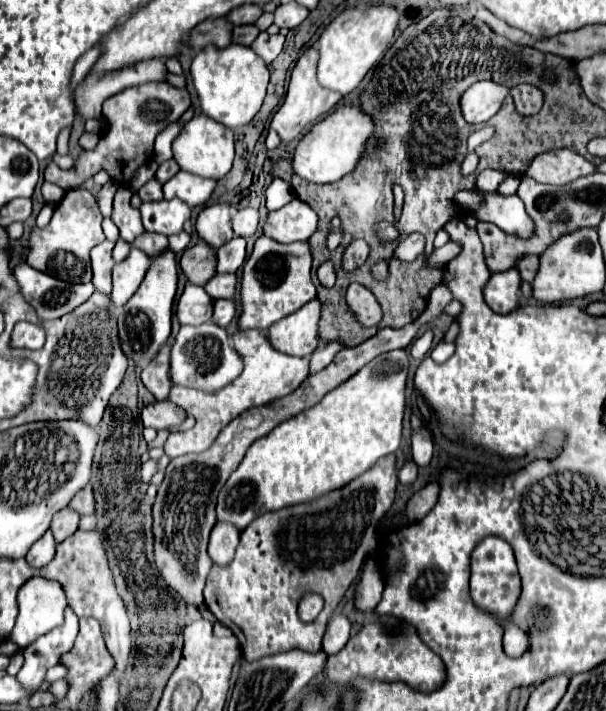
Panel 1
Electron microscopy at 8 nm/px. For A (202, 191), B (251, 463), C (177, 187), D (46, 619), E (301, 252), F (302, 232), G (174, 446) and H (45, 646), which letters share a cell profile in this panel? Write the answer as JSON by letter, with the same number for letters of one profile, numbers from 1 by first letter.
{"A":1,"B":2,"C":1,"D":3,"E":4,"F":5,"G":6,"H":7}

